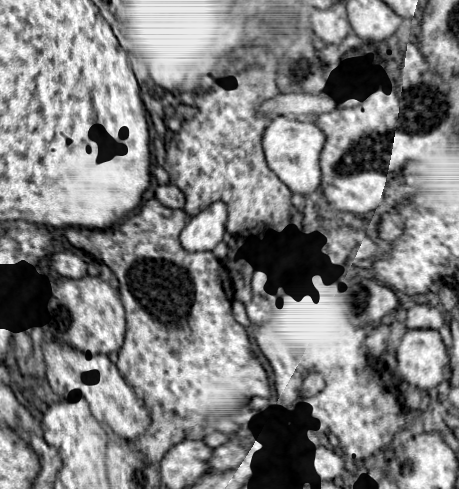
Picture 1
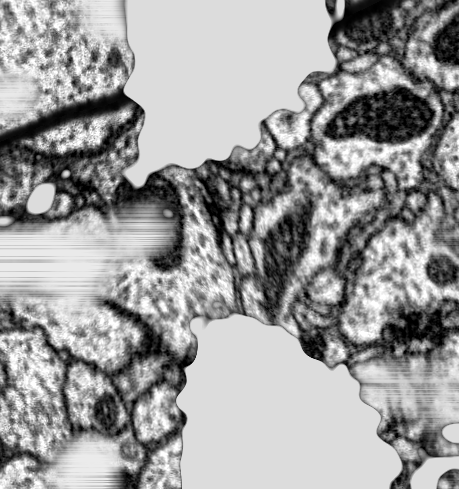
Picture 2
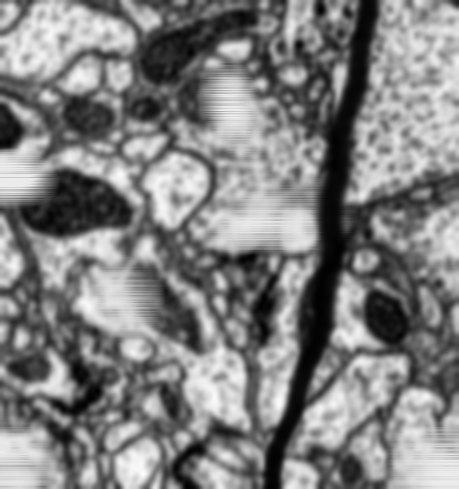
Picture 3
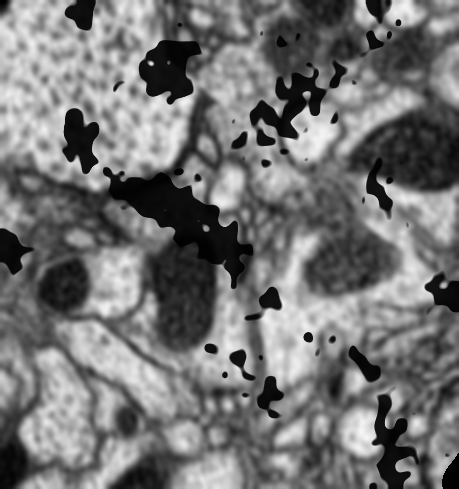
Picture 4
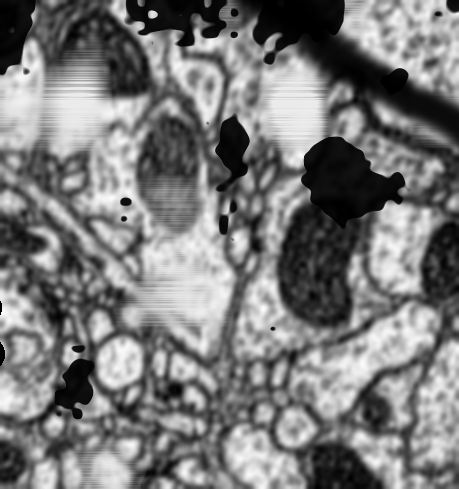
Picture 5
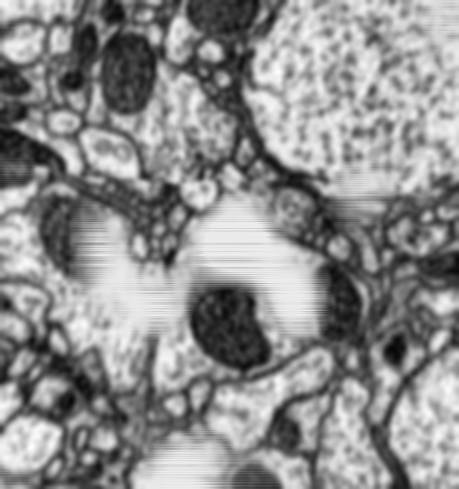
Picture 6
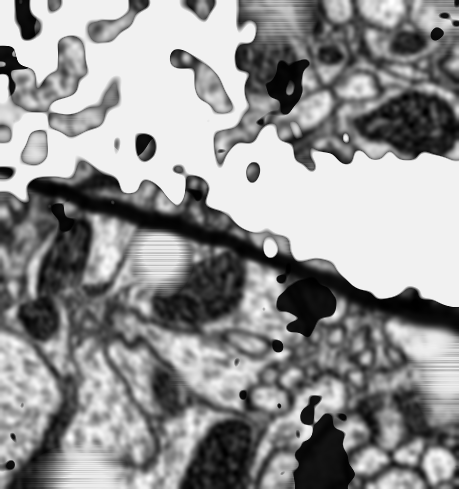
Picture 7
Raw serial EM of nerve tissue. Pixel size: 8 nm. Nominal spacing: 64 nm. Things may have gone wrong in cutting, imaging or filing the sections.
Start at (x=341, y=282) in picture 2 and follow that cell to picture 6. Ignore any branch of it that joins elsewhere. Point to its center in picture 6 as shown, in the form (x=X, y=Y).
(x=32, y=303)

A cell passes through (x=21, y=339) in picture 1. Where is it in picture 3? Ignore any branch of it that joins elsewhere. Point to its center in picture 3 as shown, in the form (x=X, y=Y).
(x=431, y=311)

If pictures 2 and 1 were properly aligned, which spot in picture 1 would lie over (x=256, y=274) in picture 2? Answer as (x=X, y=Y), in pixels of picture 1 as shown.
(x=269, y=311)

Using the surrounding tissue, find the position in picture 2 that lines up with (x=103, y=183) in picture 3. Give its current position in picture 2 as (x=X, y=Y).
(x=355, y=97)

